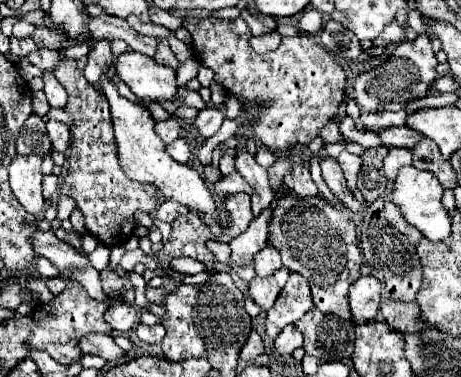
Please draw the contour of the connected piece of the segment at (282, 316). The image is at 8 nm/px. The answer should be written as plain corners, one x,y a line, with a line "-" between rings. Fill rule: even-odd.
290,274
276,304
272,306
272,310
268,310
266,334
274,340
282,332
284,326
298,322
312,308
314,308
314,304
310,298
308,280
300,274

